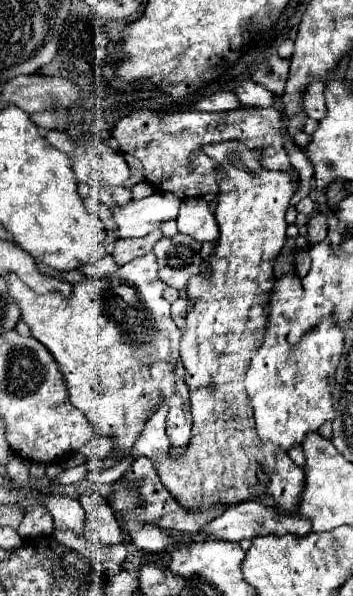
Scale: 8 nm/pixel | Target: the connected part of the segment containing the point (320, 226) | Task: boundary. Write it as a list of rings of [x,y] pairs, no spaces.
[[[316,213],[308,221],[308,243],[314,245],[320,241],[320,235],[326,235],[326,217],[322,213]]]

